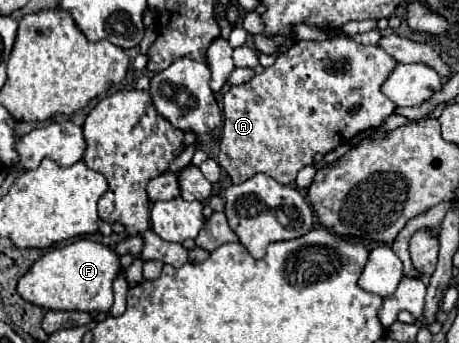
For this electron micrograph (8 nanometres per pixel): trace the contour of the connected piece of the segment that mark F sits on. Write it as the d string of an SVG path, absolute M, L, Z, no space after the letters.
M77 240L41 256L19 280L17 292L23 300L41 306L43 310L109 312L113 306L113 280L119 272L119 256L111 248L93 240Z

